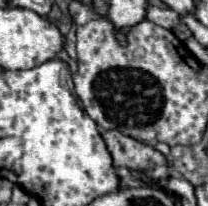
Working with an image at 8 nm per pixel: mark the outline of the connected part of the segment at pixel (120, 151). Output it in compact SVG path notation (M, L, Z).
M115 129L105 131L103 139L113 157L115 167L129 167L143 171L153 181L169 177L167 159L151 145L135 141L133 137L127 137L123 133L115 133Z

